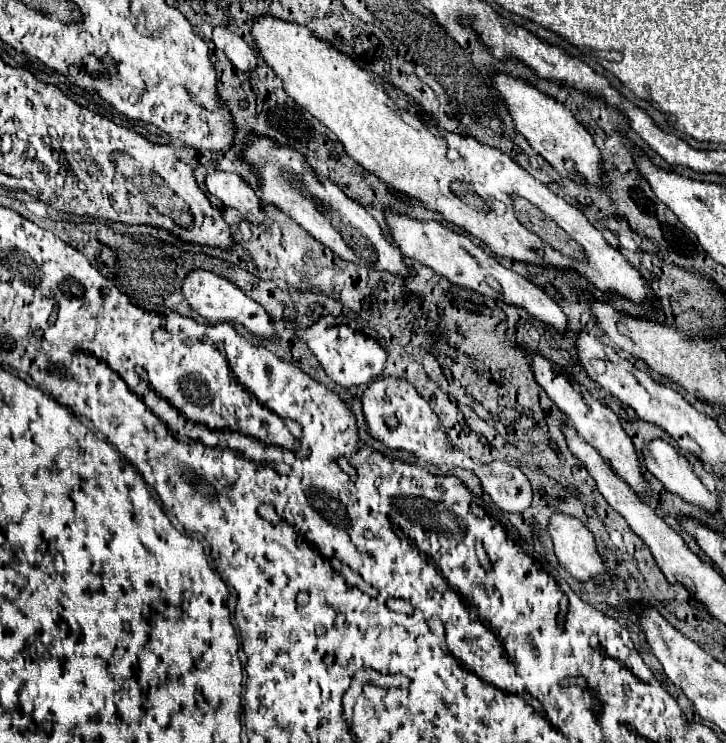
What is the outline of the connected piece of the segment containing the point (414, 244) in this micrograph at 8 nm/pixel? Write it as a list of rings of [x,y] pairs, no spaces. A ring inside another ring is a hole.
[[[391,210],[385,212],[385,218],[391,226],[393,240],[395,240],[395,244],[399,244],[403,256],[433,268],[439,276],[447,278],[451,284],[457,284],[461,288],[469,288],[469,290],[483,294],[483,296],[491,296],[495,300],[511,304],[511,306],[525,308],[527,314],[533,316],[535,320],[539,320],[541,324],[553,328],[559,334],[567,332],[567,324],[569,324],[567,314],[541,288],[537,288],[527,278],[503,268],[495,258],[485,254],[467,236],[453,232],[451,228],[445,228],[437,222],[417,222],[417,220],[411,220],[407,216],[395,214]]]

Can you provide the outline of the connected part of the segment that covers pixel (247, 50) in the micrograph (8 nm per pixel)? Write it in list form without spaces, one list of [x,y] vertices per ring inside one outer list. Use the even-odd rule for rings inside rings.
[[[215,26],[213,36],[211,36],[213,44],[217,50],[223,50],[225,56],[231,60],[231,64],[239,70],[239,72],[253,72],[257,68],[257,58],[259,52],[255,48],[251,48],[241,36],[237,36],[235,32],[229,32],[223,26]]]

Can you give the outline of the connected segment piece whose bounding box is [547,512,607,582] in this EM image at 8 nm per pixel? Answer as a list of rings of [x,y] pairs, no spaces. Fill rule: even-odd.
[[[555,512],[547,526],[555,554],[565,570],[569,570],[579,582],[605,580],[605,562],[597,554],[593,534],[573,516]]]

